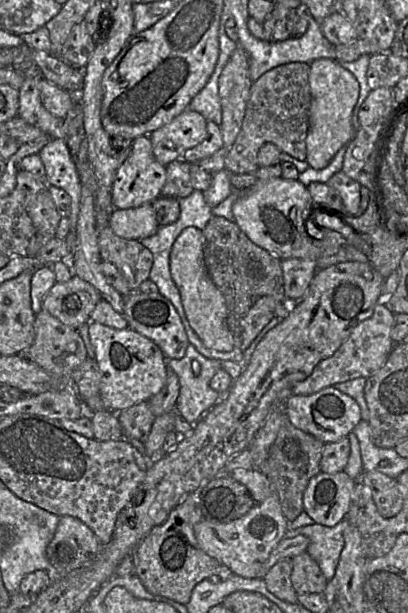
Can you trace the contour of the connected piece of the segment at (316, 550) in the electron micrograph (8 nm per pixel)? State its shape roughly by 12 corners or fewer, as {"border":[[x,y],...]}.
{"border":[[344,519],[335,527],[313,524],[285,538],[308,538],[307,553],[329,581],[344,547]]}

